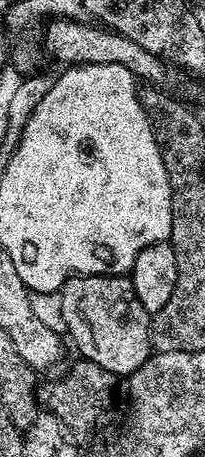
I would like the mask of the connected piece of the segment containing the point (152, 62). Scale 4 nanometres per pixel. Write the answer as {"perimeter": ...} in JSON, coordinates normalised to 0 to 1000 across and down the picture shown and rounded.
{"perimeter":[[[268,39],[229,46],[224,101],[288,127],[302,140],[356,140],[371,144],[424,144],[429,140],[585,140],[644,158],[659,173],[698,182],[790,184],[810,171],[815,138],[795,136],[741,114],[683,105],[644,88],[585,79],[561,66],[527,66],[493,53],[444,53],[434,46],[400,48],[366,39]]]}

